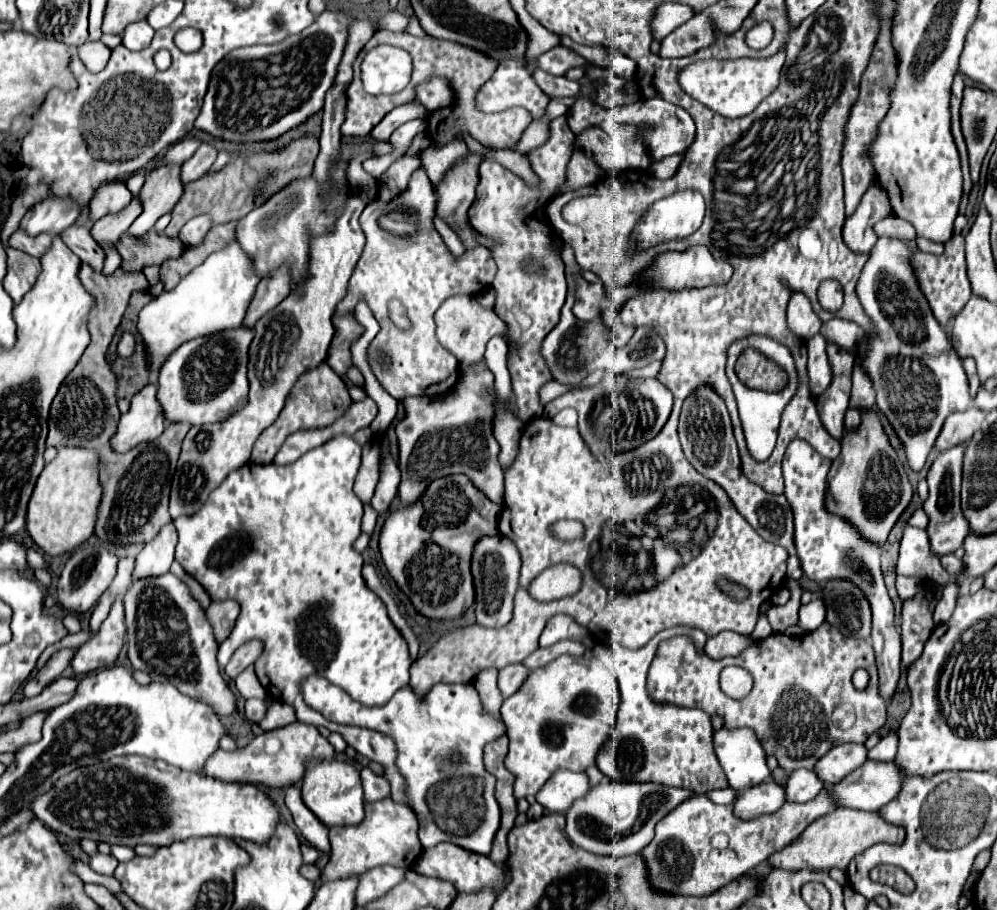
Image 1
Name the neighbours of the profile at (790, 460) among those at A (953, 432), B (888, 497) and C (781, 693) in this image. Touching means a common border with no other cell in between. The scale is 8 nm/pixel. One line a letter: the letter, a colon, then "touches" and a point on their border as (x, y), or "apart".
A: apart
B: touches (842, 517)
C: touches (877, 672)

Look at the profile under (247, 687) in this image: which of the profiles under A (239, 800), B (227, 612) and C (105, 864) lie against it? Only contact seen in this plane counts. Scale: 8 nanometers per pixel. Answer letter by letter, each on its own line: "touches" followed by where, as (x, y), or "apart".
A: apart
B: apart
C: apart

